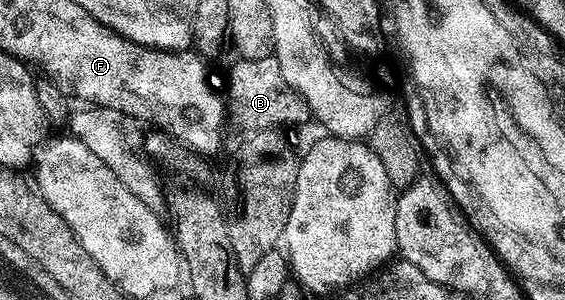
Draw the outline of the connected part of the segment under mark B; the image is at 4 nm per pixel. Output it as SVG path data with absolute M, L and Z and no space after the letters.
M274 55L265 59L239 59L227 77L229 101L235 104L235 117L247 131L260 129L282 130L283 125L303 125L311 117L307 100L281 75L281 67Z

